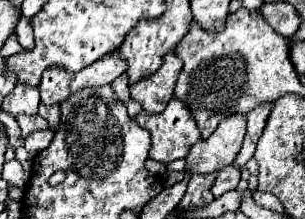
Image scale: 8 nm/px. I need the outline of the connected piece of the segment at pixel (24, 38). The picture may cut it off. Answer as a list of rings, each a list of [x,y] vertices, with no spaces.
[[[24,16],[20,18],[20,22],[18,22],[18,26],[16,26],[16,34],[18,34],[20,44],[24,44],[24,46],[32,46],[32,42],[34,42],[34,38],[32,38],[32,30],[30,30],[30,24],[28,24],[28,20],[26,20]]]

